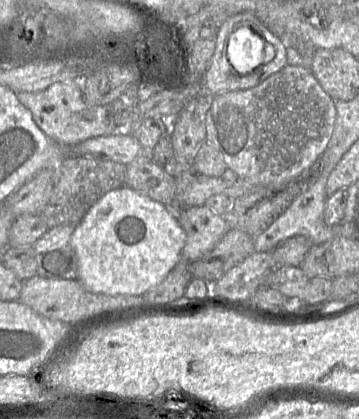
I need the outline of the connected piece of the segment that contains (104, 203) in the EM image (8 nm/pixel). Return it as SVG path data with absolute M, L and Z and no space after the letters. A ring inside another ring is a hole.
M124 185L104 194L87 211L71 236L71 245L77 257L78 280L89 292L106 295L141 296L160 284L181 259L186 234L171 211Z

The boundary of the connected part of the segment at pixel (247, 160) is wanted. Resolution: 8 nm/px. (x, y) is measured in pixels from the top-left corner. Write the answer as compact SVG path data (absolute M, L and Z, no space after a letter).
M286 65L256 87L230 91L209 99L205 114L206 141L221 152L227 167L257 188L280 189L310 171L325 151L336 120L334 100L323 90L308 66Z

